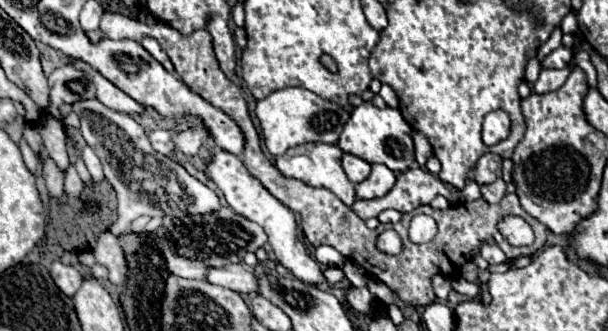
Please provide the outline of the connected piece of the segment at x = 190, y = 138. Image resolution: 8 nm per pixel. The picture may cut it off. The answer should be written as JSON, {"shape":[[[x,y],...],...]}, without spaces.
{"shape":[[[198,124],[186,132],[180,132],[174,136],[176,148],[182,150],[184,154],[196,154],[198,148],[210,138],[210,130],[204,124]]]}

